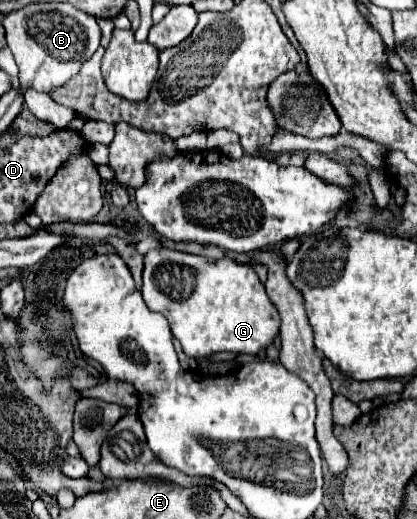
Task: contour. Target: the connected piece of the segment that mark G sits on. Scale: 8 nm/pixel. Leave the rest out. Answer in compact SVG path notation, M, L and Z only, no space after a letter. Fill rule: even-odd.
M150 250L144 256L144 274L142 274L142 288L140 294L146 306L152 312L160 312L170 320L172 336L182 344L184 354L196 360L204 360L216 352L244 352L244 354L258 354L266 350L266 346L278 336L280 316L276 306L266 296L266 290L250 266L236 264L228 256L222 260L210 260L204 256L194 256L178 250ZM188 276L194 280L194 288L188 296Z

